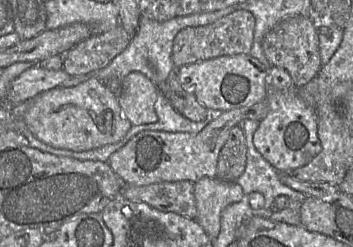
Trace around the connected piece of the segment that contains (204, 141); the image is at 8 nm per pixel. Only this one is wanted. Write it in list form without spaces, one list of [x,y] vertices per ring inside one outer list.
[[[264,99],[254,105],[211,114],[209,123],[198,133],[143,131],[135,135],[108,163],[125,184],[144,186],[160,182],[187,180],[195,184],[203,177],[217,177],[217,161],[232,127],[244,120],[262,120],[269,112]]]

